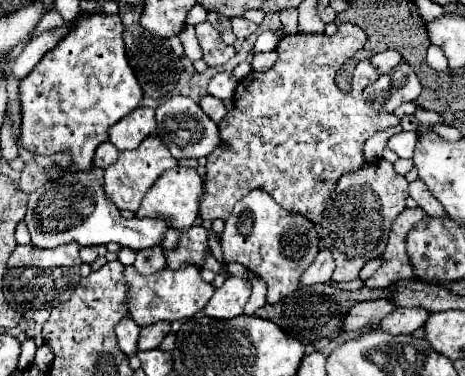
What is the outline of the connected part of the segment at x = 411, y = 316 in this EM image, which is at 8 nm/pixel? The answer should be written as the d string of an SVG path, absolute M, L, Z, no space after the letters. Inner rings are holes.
M398 307L388 317L384 317L384 321L380 323L380 329L384 333L390 333L390 335L408 335L408 333L416 331L418 327L422 327L426 323L428 315L430 313L426 309Z

